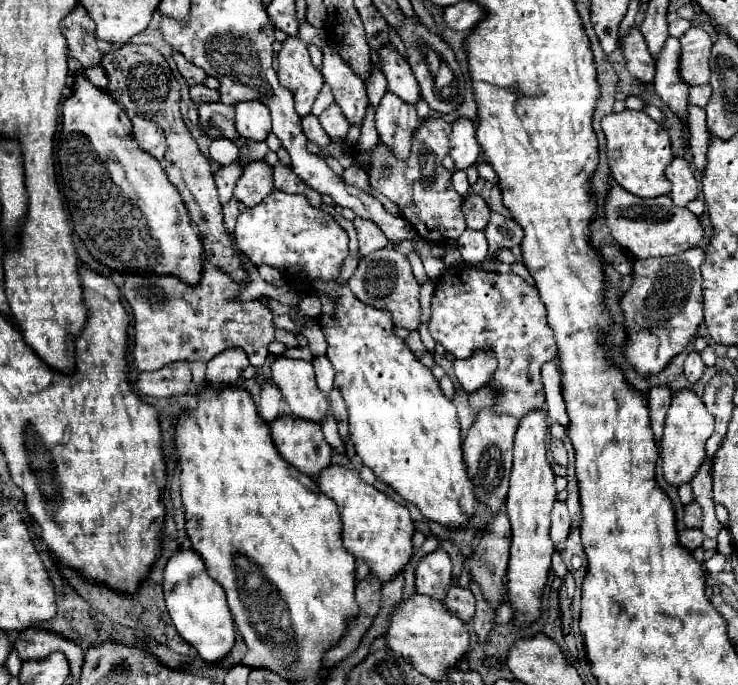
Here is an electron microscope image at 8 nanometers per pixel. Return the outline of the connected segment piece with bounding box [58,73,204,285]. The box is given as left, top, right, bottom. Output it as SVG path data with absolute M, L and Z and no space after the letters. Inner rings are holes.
M86 75L74 77L74 93L62 105L62 135L58 141L58 165L62 191L72 217L74 231L94 259L116 273L174 275L186 285L198 285L202 277L204 245L200 231L192 225L178 189L168 181L162 165L144 153L132 137L132 125L124 109L110 93L94 87Z

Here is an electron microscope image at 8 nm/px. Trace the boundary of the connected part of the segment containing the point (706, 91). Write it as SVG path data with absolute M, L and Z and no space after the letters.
M710 85L690 87L690 103L698 105L698 107L706 107L710 95L712 95L712 87L710 87Z

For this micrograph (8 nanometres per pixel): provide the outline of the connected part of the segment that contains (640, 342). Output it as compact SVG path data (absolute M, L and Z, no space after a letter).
M700 247L670 257L636 259L632 263L632 287L622 295L620 307L624 327L628 331L622 355L632 369L650 377L668 367L668 363L686 351L688 343L698 335L702 323L702 275L700 265L706 253Z

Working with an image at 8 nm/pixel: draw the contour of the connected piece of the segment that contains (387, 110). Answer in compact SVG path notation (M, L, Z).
M386 91L386 95L380 101L380 107L376 109L376 129L380 143L398 159L410 157L410 141L414 131L420 127L416 109L400 97Z

